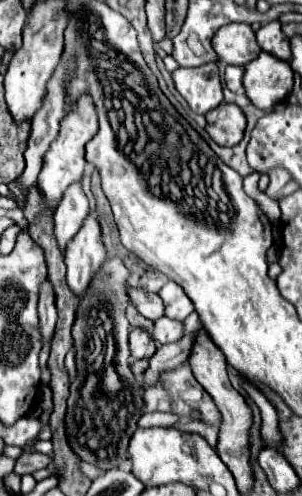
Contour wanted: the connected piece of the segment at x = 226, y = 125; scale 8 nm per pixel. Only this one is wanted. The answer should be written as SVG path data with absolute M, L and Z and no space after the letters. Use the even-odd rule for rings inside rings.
M222 102L206 114L206 132L220 146L236 146L246 130L246 116L236 104Z

